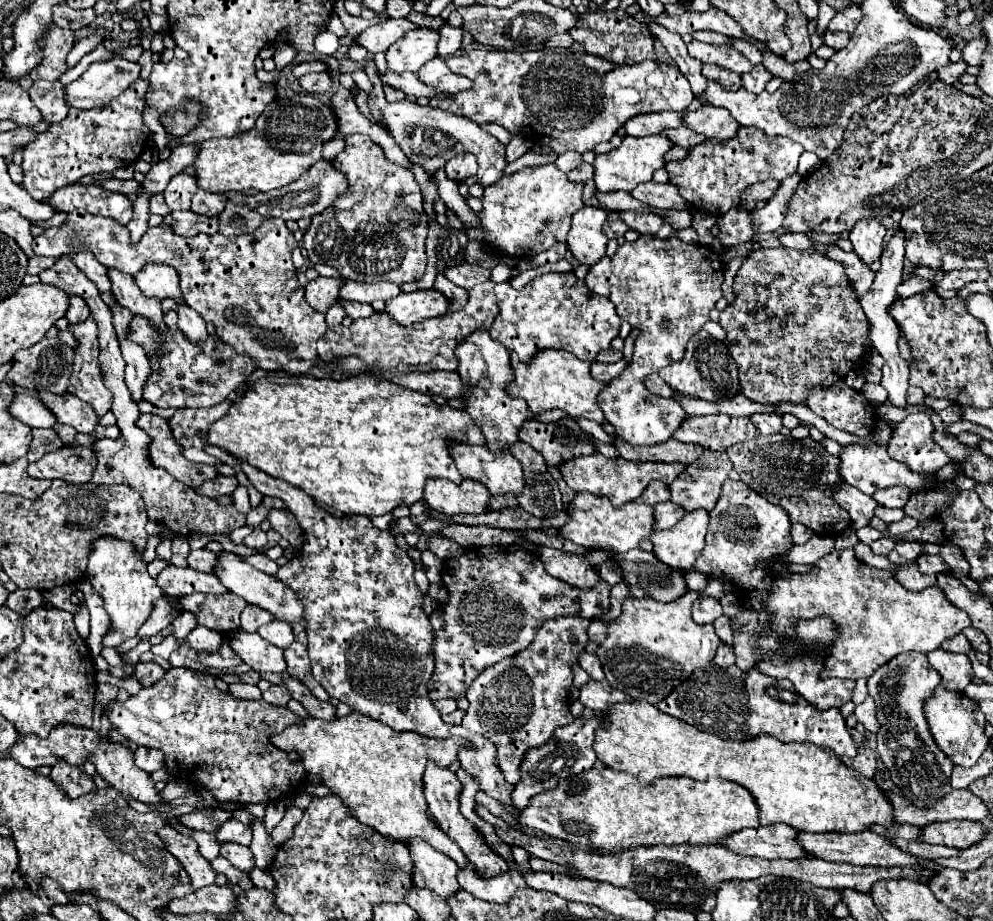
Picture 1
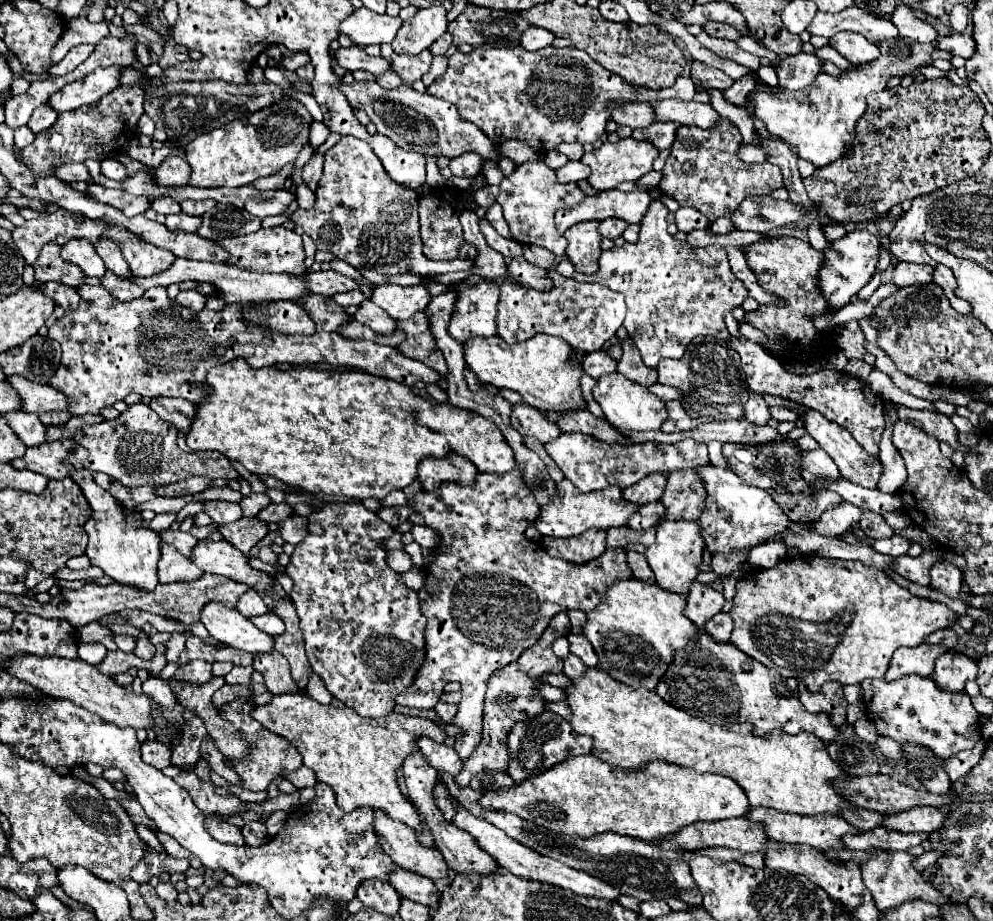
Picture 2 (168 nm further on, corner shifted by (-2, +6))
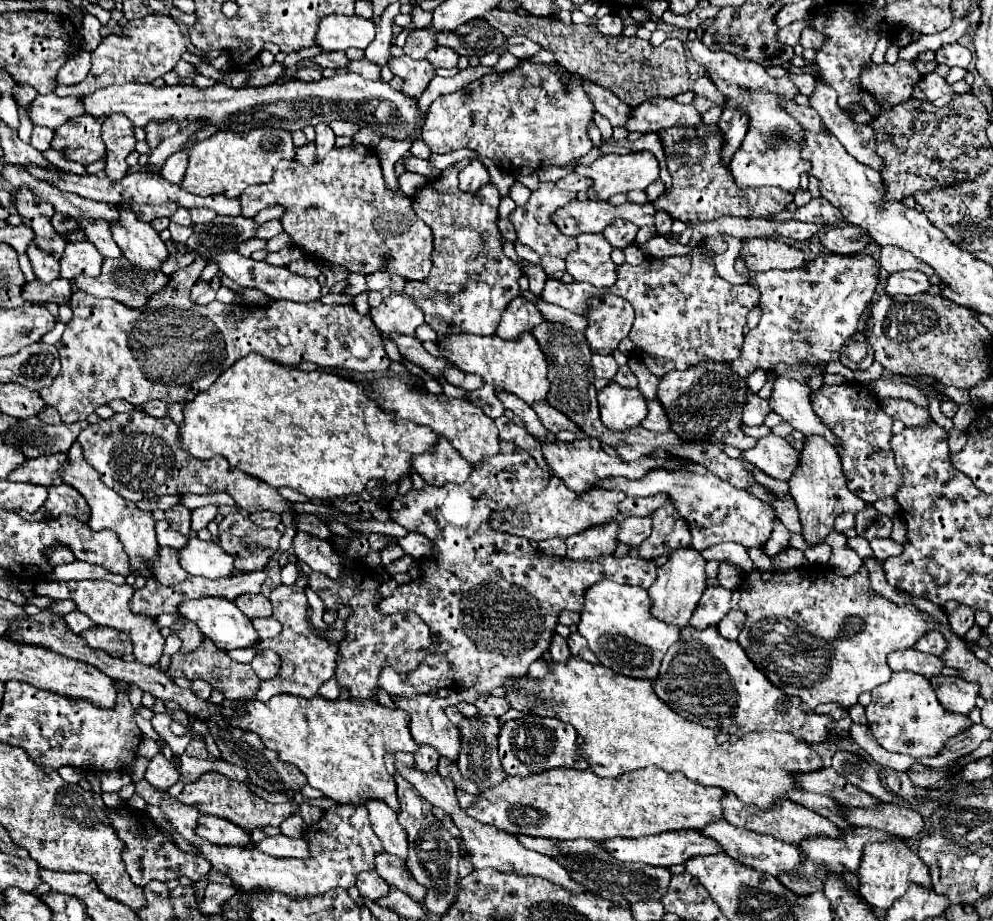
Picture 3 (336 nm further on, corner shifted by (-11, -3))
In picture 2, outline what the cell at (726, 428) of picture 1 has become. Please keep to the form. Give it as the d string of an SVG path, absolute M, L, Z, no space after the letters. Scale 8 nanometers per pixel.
M677 400L665 402L665 410L667 410L667 422L663 422L661 426L663 432L685 432L703 422L709 422L709 418L697 418L697 420L689 418Z

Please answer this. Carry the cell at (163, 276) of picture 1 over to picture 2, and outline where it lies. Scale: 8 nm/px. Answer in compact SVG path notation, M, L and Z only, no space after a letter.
M123 242L121 252L135 276L151 276L155 272L163 272L175 260L169 250L147 242Z

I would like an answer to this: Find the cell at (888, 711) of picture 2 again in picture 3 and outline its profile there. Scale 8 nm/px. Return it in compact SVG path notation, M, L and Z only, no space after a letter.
M910 671L892 673L892 679L888 683L874 687L872 703L866 707L866 717L876 741L886 751L910 755L914 759L936 757L948 739L972 727L968 715L946 711L938 703L930 681Z

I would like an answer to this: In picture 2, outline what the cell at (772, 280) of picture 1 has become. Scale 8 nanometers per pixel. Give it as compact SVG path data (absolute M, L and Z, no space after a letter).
M767 236L759 242L753 242L745 254L747 258L747 266L755 272L759 284L783 298L787 302L787 306L777 308L777 306L761 306L757 312L747 312L745 320L763 330L767 340L769 340L769 348L771 354L775 354L781 362L791 362L791 358L801 358L801 356L809 356L815 360L823 360L831 354L837 352L837 346L833 342L833 334L835 330L815 330L811 316L819 316L823 312L829 312L827 302L823 300L821 292L819 292L819 268L823 264L823 252L817 252L811 244L799 240L799 238L789 238L789 236Z

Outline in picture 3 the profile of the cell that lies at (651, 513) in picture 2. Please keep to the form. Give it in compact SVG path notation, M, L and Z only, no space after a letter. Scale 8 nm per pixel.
M626 517L624 523L620 523L618 541L620 543L626 543L630 547L638 547L644 539L648 539L650 531L652 531L652 519Z

